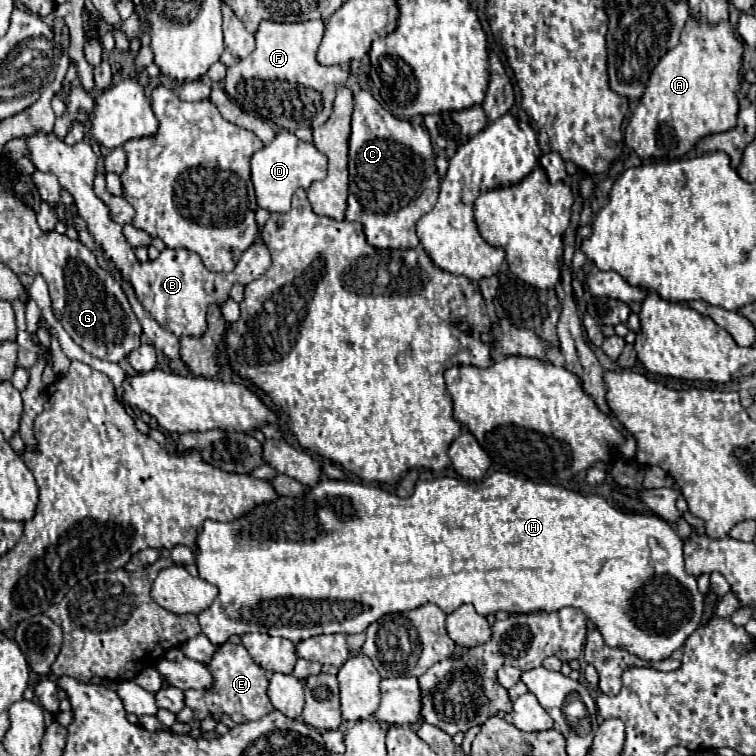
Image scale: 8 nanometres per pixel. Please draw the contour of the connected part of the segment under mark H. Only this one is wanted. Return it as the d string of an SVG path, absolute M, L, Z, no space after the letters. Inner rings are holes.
M496 471L479 482L465 482L459 478L437 478L429 482L417 482L415 492L407 498L399 498L395 494L385 492L379 486L367 486L357 482L329 480L323 478L311 492L303 498L277 498L275 502L261 504L251 510L245 518L233 522L217 522L205 520L203 532L197 538L197 568L199 576L209 584L219 588L219 596L215 602L199 614L199 624L203 634L215 644L221 646L229 640L229 636L249 634L249 632L265 632L273 636L289 638L291 642L299 642L319 634L359 634L365 632L367 626L391 612L407 612L419 608L427 602L437 604L445 614L455 612L461 604L473 604L475 610L483 616L505 610L509 614L529 614L529 612L555 612L563 606L579 608L603 634L603 640L611 648L625 648L629 654L635 654L643 660L665 660L677 648L683 646L685 638L701 624L703 616L703 594L697 588L695 576L685 572L683 562L683 540L675 532L675 528L655 514L627 514L613 508L607 500L597 494L583 496L581 492L553 486L553 484L537 484L527 478L517 478L509 472ZM305 624L305 632L297 632Z

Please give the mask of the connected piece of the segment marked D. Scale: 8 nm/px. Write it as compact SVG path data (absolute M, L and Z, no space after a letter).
M281 130L275 140L263 146L251 158L251 180L257 192L259 208L269 212L289 212L291 196L297 188L309 188L311 182L327 176L327 156L321 154L313 144L299 140L295 134Z

